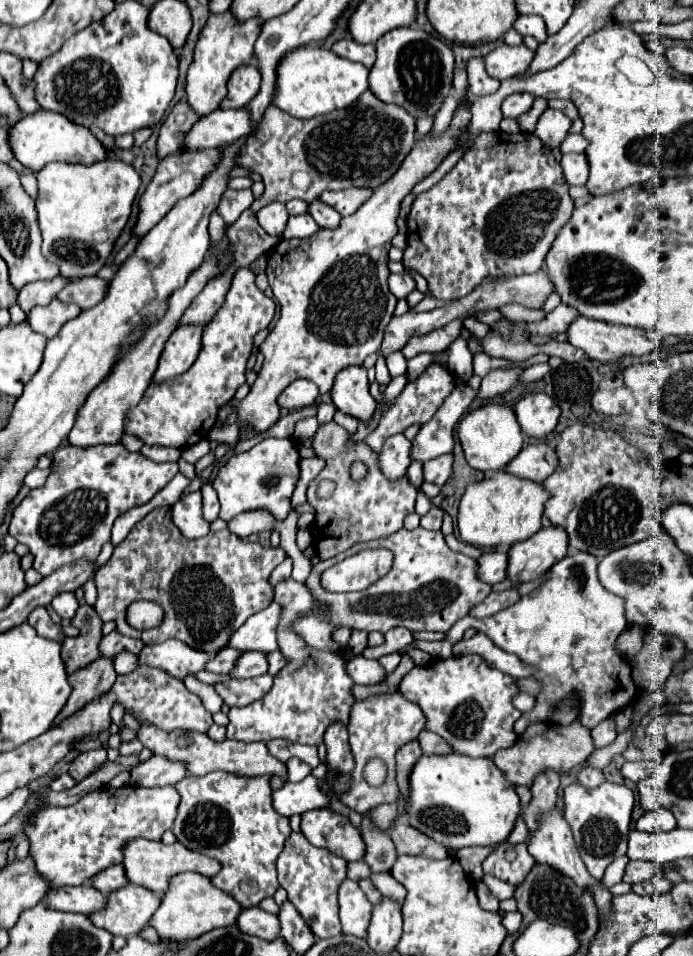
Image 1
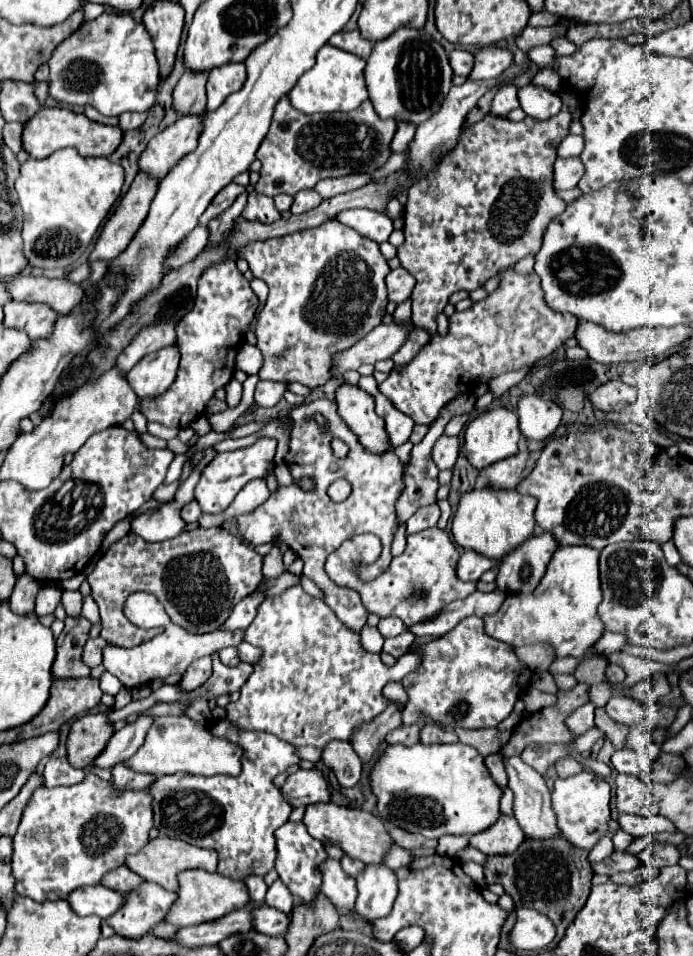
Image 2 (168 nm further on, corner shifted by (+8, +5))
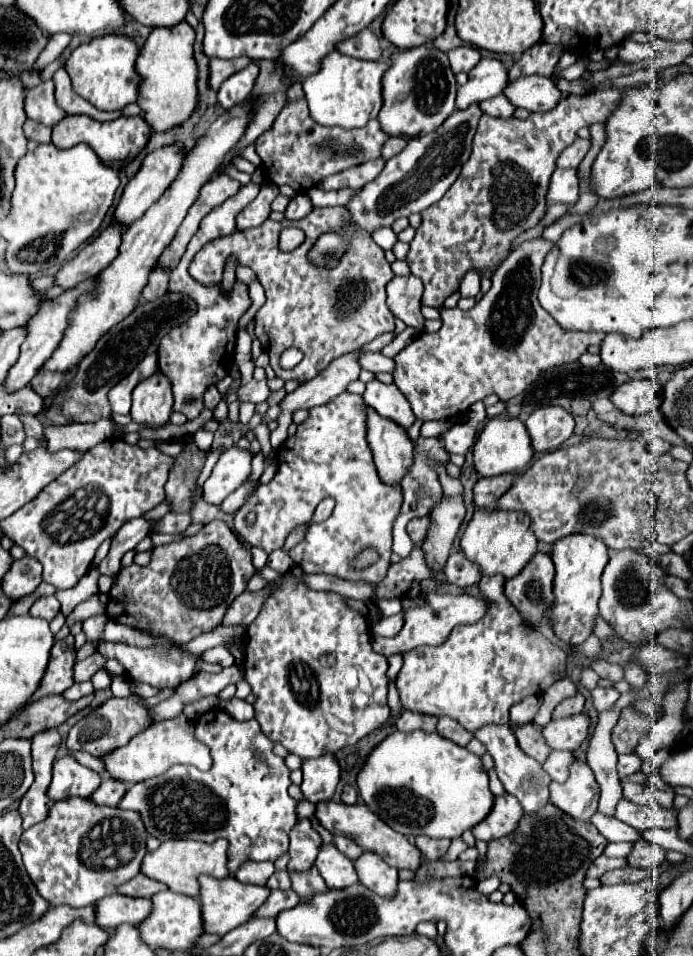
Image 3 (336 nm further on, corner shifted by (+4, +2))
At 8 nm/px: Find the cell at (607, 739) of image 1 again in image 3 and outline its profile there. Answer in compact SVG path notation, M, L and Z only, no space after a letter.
M528 722L528 724L520 724L514 728L514 734L516 734L516 740L518 740L518 746L528 754L532 756L534 760L538 760L540 764L548 758L548 754L552 752L546 742L544 742L544 736L542 736L542 728L536 724L536 722Z

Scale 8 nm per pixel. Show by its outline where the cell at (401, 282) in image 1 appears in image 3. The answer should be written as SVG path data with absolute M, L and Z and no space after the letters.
M394 276L388 286L388 308L396 318L400 318L406 326L424 330L424 316L420 314L420 298L424 292L422 282L416 276Z

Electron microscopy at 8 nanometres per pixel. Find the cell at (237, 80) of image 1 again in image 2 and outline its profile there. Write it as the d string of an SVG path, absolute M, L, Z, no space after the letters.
M228 63L218 69L212 69L208 77L208 85L206 85L206 91L208 91L206 109L216 111L230 93L236 93L242 89L244 81L246 81L244 63Z

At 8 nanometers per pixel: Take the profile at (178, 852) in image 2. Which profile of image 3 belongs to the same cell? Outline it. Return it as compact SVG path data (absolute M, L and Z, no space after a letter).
M224 838L212 844L194 842L194 840L168 840L168 842L162 842L158 850L148 852L144 856L142 874L166 884L172 892L198 898L200 896L200 884L198 884L200 874L210 874L214 878L226 878L230 874L226 866L228 864L226 852L228 852L228 840Z

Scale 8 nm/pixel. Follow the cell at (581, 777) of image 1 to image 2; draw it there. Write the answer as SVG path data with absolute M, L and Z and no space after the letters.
M564 757L564 759L560 759L556 763L556 771L558 771L560 777L568 777L568 775L580 773L582 771L582 765L576 759L572 759L572 757Z

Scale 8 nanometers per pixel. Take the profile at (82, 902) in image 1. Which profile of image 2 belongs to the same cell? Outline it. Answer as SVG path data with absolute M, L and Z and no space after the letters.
M94 885L94 887L76 889L76 893L70 893L70 897L66 897L66 901L70 903L72 911L82 917L98 915L100 919L106 919L118 911L118 907L124 901L124 895L118 891L112 891L104 885Z

